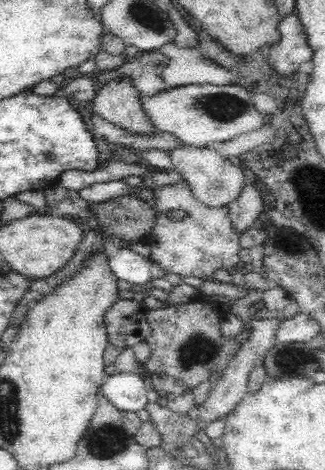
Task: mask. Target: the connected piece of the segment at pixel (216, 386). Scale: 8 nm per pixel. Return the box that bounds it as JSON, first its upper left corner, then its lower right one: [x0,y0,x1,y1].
[197,318,288,426]

